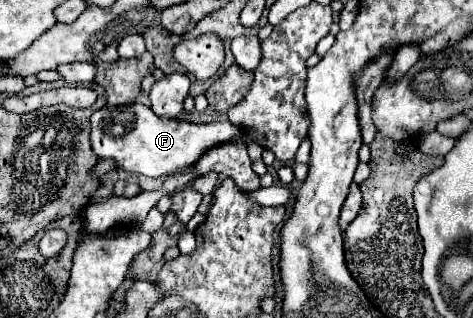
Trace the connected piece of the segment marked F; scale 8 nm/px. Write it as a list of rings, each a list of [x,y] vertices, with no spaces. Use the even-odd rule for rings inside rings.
[[[142,103],[104,107],[92,115],[92,149],[100,159],[114,159],[118,167],[130,173],[144,173],[148,177],[162,177],[184,167],[192,167],[208,149],[240,141],[246,145],[248,155],[256,161],[262,155],[260,145],[246,133],[244,127],[232,125],[230,121],[216,121],[206,125],[188,123],[182,119],[158,117],[150,107]]]

